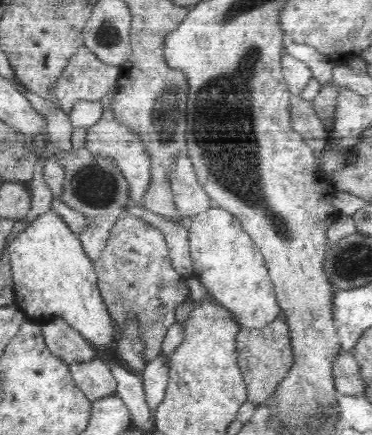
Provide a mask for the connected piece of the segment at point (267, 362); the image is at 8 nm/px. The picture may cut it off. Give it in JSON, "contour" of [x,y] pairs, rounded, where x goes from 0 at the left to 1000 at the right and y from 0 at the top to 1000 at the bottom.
{"contour":[[[753,722],[734,740],[699,756],[648,754],[634,772],[634,807],[675,929],[710,926],[788,841],[788,802],[777,747]]]}

